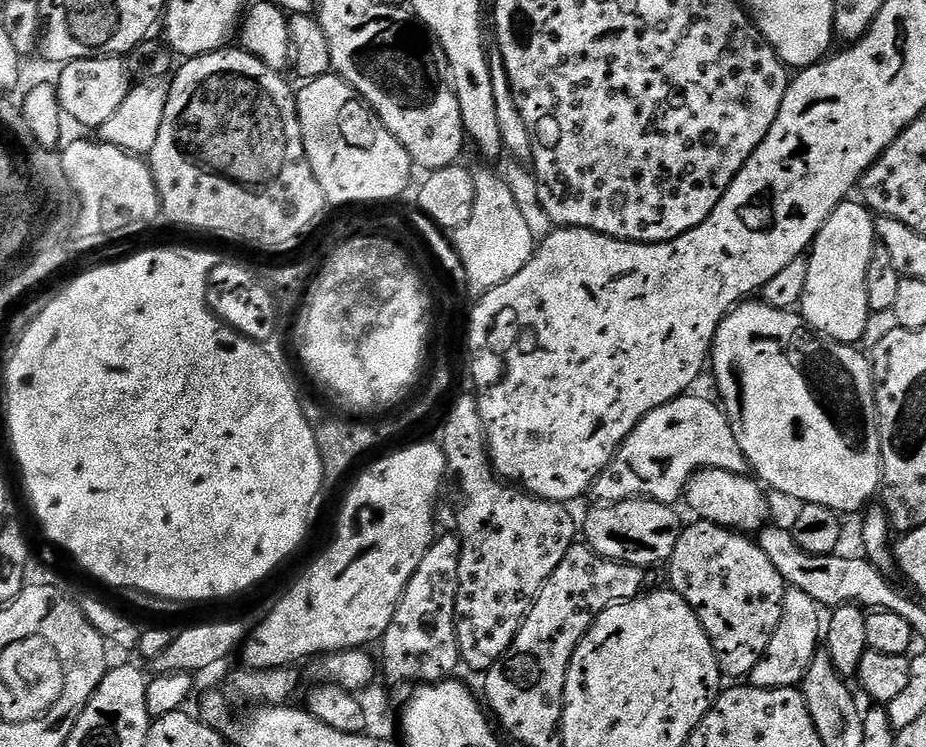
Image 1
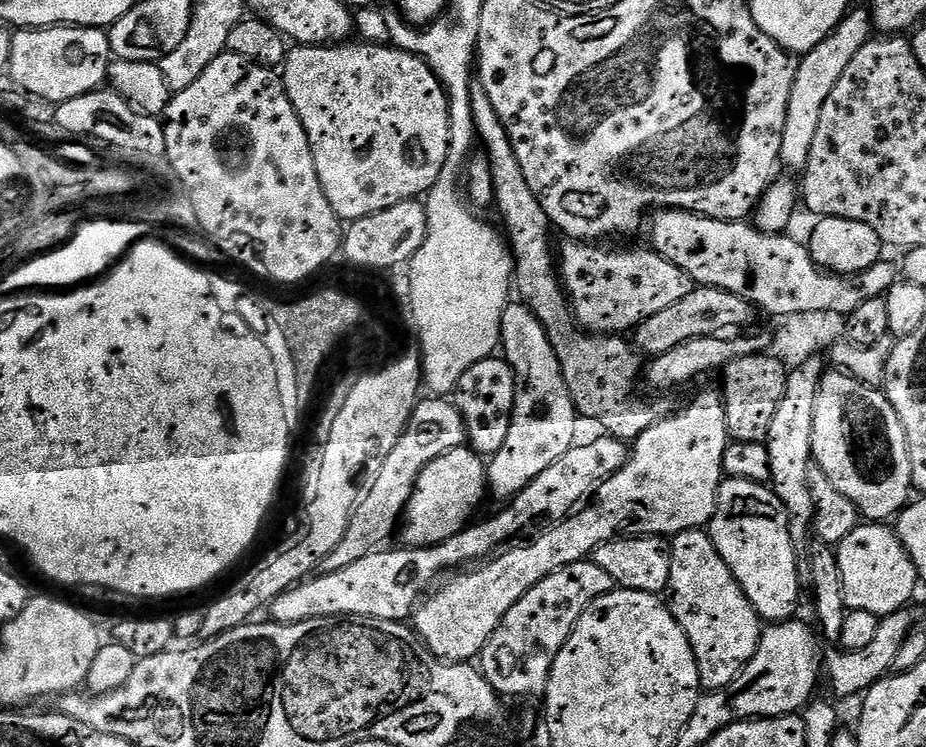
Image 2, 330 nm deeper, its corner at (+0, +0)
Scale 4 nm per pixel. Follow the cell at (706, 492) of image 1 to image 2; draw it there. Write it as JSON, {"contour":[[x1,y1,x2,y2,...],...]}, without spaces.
{"contour":[[731,478,721,483,720,493,716,499,716,513,706,525,706,531,714,542,718,554,722,554,722,562,730,566,730,574,734,574,746,598,750,598,750,606,754,606,754,610,764,622,790,620,799,613,796,611,800,608,800,568,796,565,798,557,794,550,794,542,790,538,792,527,782,502,767,483]]}

